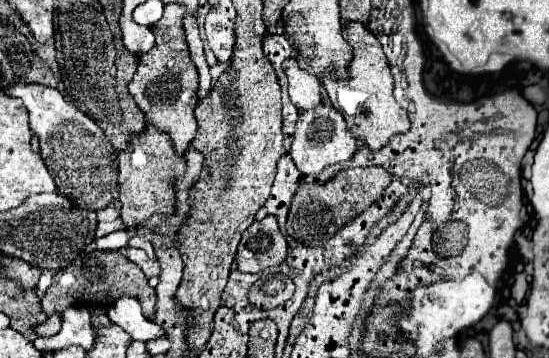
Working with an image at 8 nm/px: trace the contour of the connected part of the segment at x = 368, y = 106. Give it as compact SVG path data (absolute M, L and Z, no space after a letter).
M344 22L344 34L346 34L346 40L350 42L354 54L352 54L352 62L348 64L348 78L346 80L338 80L334 76L330 76L330 72L326 72L322 76L322 84L328 92L328 98L330 98L330 82L346 82L346 86L350 90L358 90L358 92L364 92L366 98L362 102L362 106L356 110L356 112L344 112L344 118L346 118L346 124L350 128L352 134L356 134L356 138L360 142L364 142L370 150L378 150L382 148L394 134L400 134L400 132L406 132L410 128L410 120L408 120L408 114L406 110L396 102L392 90L394 90L394 78L390 74L390 66L388 66L388 60L382 52L382 46L378 42L378 38L362 24L356 24L356 22Z

